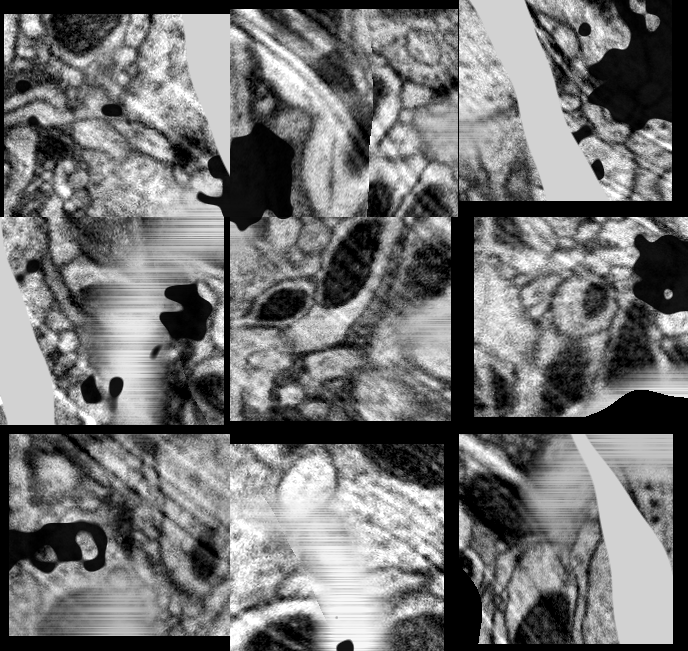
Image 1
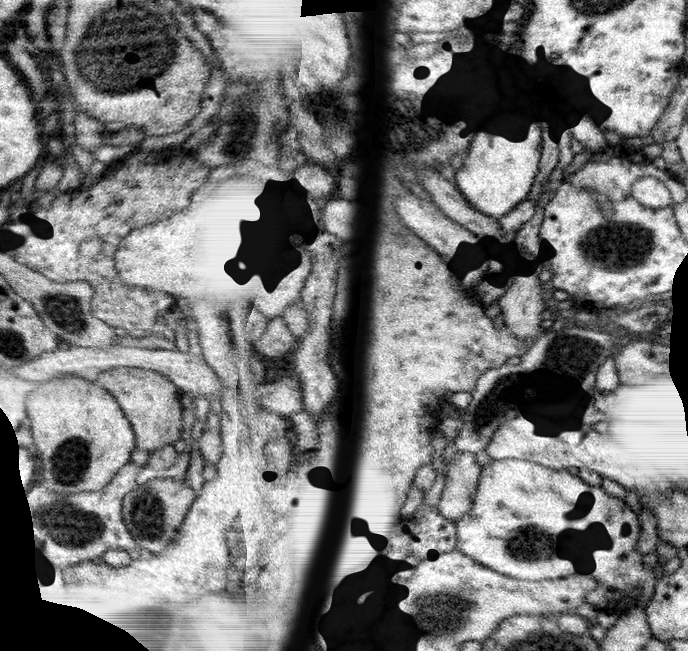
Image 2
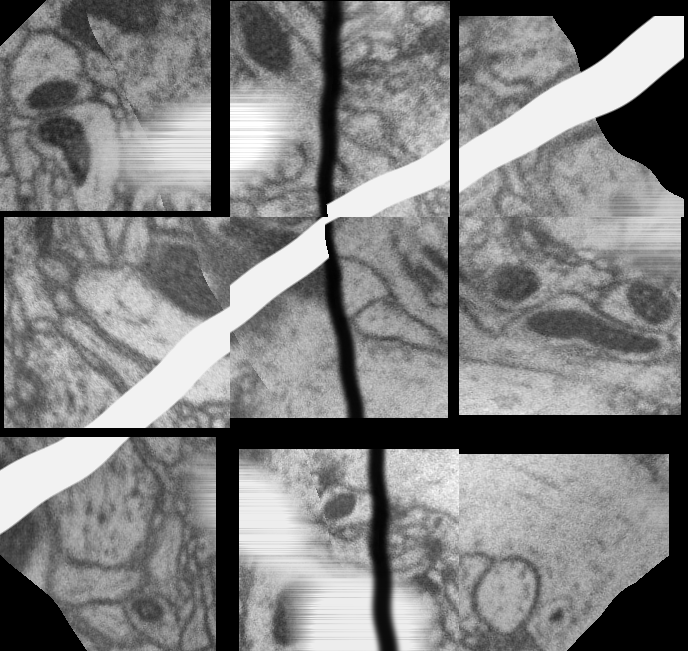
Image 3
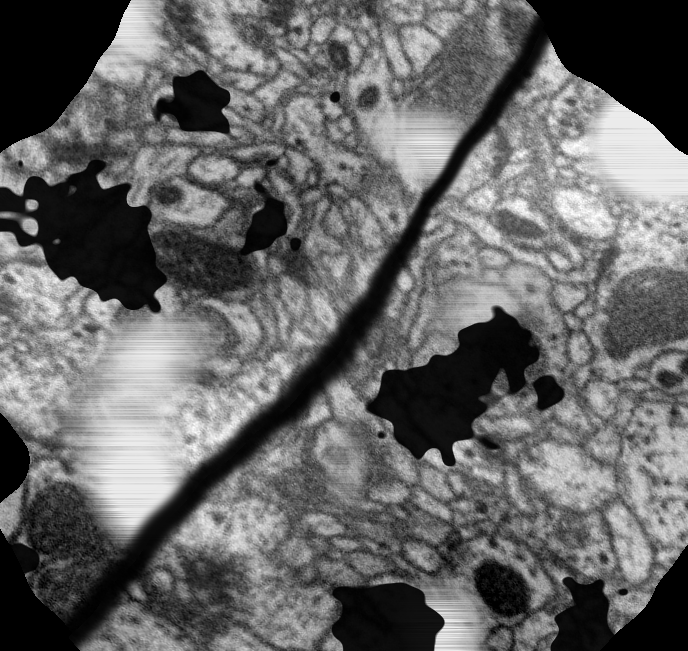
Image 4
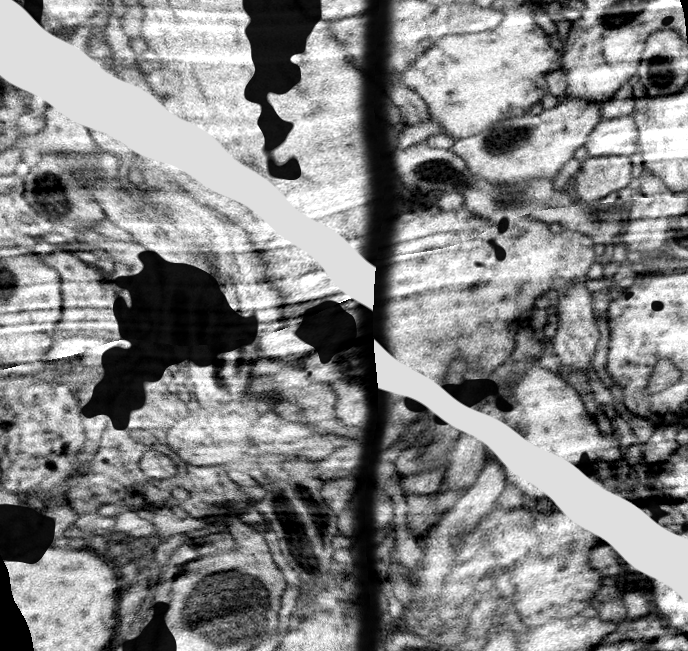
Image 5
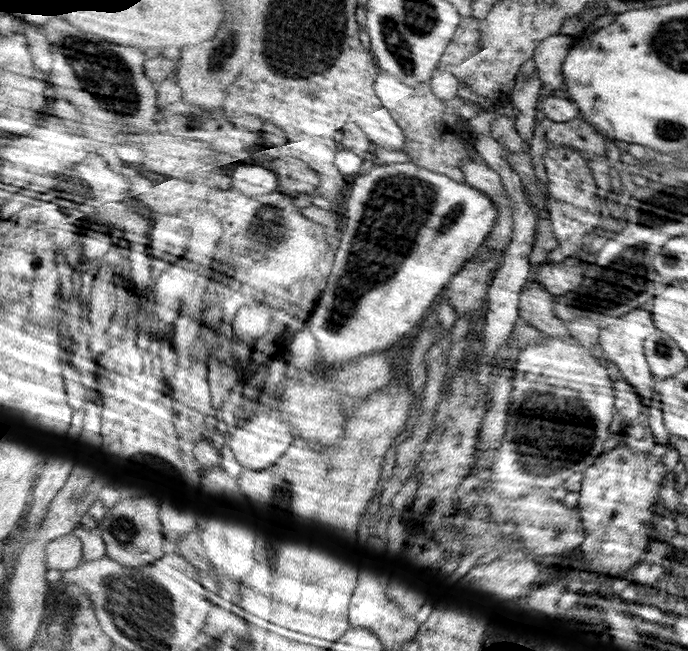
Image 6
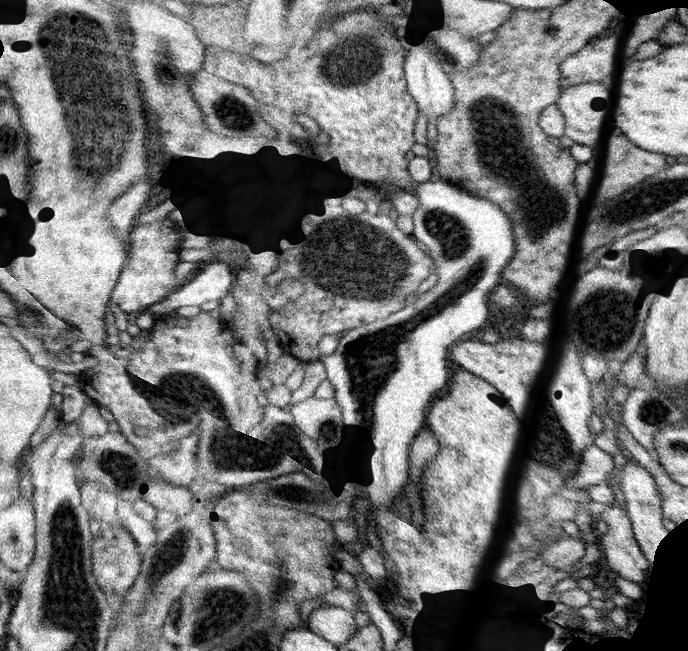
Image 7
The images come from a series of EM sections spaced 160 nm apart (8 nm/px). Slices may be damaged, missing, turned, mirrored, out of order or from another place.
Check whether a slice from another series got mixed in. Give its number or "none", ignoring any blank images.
4

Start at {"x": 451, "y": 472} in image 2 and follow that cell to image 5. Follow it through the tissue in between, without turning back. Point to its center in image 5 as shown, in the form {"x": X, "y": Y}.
{"x": 415, "y": 113}

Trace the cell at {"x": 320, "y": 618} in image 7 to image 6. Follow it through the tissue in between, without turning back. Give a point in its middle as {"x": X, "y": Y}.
{"x": 368, "y": 603}

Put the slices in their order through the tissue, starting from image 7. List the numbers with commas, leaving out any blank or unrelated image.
7, 1, 6, 3, 5, 2

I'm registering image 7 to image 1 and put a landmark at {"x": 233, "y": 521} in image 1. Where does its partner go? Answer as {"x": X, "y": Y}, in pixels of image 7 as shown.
{"x": 517, "y": 109}

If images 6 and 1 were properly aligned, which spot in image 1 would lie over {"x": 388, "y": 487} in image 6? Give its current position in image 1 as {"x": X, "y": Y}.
{"x": 43, "y": 225}

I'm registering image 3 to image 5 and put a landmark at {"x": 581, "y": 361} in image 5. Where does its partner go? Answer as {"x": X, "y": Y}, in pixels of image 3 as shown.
{"x": 134, "y": 373}

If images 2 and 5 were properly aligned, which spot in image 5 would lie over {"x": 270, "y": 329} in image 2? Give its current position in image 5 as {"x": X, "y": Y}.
{"x": 265, "y": 394}

